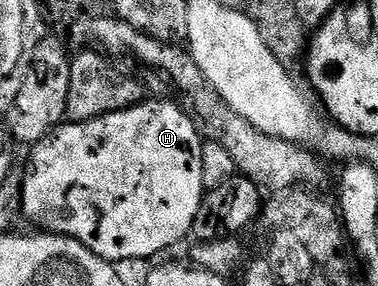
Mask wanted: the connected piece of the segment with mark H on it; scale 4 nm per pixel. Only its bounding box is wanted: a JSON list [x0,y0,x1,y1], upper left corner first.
[23,98,205,262]

